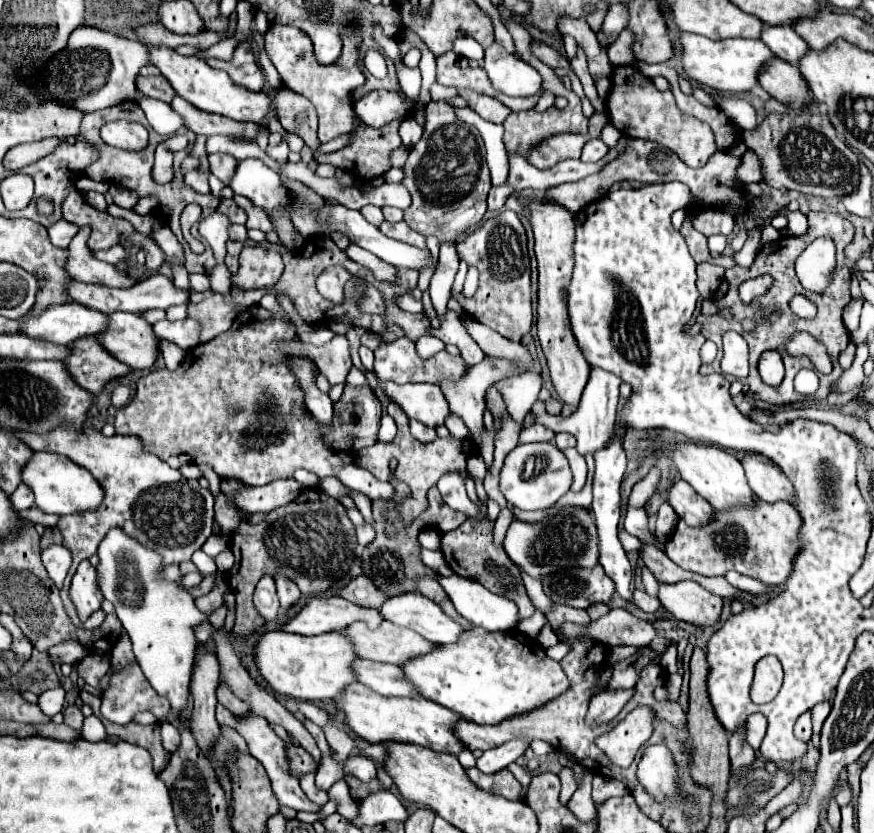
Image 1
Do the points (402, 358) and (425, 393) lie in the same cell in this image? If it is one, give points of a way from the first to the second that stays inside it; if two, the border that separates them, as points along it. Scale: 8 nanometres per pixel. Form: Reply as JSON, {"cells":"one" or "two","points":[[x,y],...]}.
{"cells":"two","points":[[377,376],[379,376],[382,380],[386,380],[386,382],[395,382],[398,384],[415,384],[425,382],[441,386]]}

